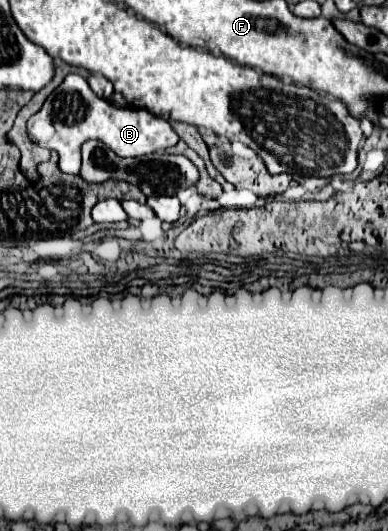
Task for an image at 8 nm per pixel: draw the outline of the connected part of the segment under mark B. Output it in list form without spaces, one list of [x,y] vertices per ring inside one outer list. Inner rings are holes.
[[[69,73],[63,83],[47,97],[43,107],[27,121],[27,133],[33,143],[57,151],[59,169],[71,175],[79,173],[81,145],[89,139],[105,143],[119,157],[141,157],[147,153],[159,153],[179,141],[177,133],[165,119],[149,113],[147,109],[115,107],[109,99],[97,97],[91,91],[87,79],[77,73]]]

